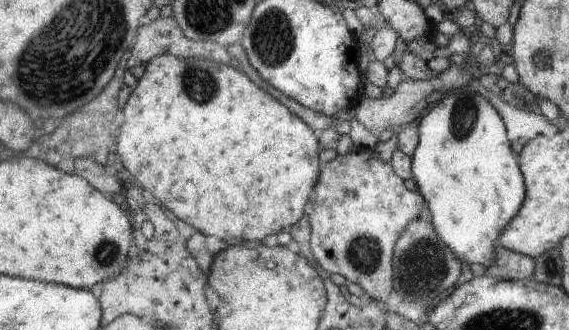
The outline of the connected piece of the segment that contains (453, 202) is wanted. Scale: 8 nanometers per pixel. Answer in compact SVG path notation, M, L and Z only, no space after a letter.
M465 86L445 94L429 106L414 125L417 144L410 156L410 171L417 191L431 214L429 222L437 238L451 250L451 254L478 272L483 266L495 262L495 240L517 214L525 196L523 177L515 153L505 137L503 121L488 101Z

